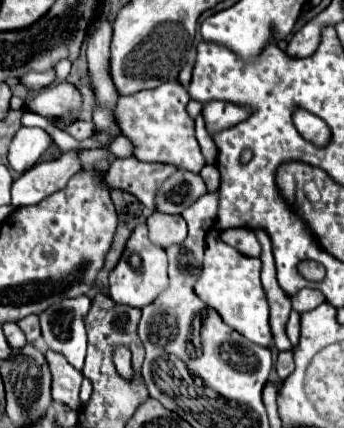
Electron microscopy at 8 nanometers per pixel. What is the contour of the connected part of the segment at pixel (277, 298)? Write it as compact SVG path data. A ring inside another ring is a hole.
M255 229L255 235L263 247L261 253L261 261L263 261L263 269L261 269L261 283L269 299L269 307L271 307L271 331L273 331L273 341L275 347L279 351L291 349L291 343L285 335L285 325L291 313L291 297L279 287L277 277L275 277L275 263L273 263L273 253L271 253L271 239L267 235L265 229Z

